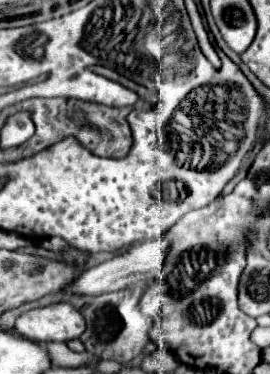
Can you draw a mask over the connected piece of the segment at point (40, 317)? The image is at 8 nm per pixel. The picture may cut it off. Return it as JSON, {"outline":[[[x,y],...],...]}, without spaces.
{"outline":[[[58,302],[24,312],[16,320],[16,332],[34,342],[68,342],[80,338],[86,320],[70,302]]]}

